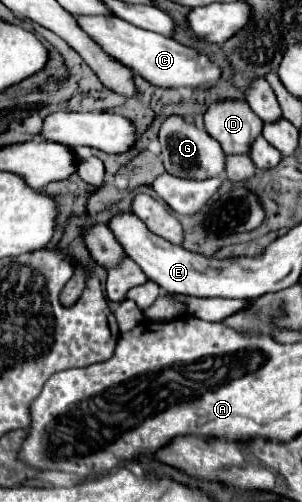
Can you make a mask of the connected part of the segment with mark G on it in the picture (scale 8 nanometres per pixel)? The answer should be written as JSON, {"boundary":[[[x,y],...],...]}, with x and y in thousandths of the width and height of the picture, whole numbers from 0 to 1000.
{"boundary":[[[556,231],[523,263],[523,279],[536,287],[536,323],[550,343],[636,359],[682,359],[728,351],[748,335],[748,307],[728,287],[669,255],[616,243],[603,231]]]}

